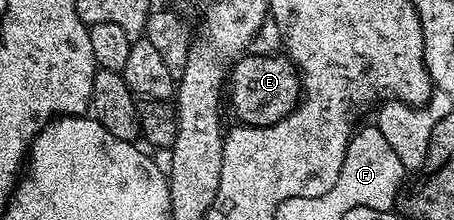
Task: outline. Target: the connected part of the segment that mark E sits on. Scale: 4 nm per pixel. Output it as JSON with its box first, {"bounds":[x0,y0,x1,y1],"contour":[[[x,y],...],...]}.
{"bounds":[227,53,302,126],"contour":[[[246,53],[234,62],[227,78],[228,101],[229,98],[233,101],[236,121],[246,126],[270,126],[283,120],[292,110],[297,109],[302,93],[297,67],[280,53]]]}

